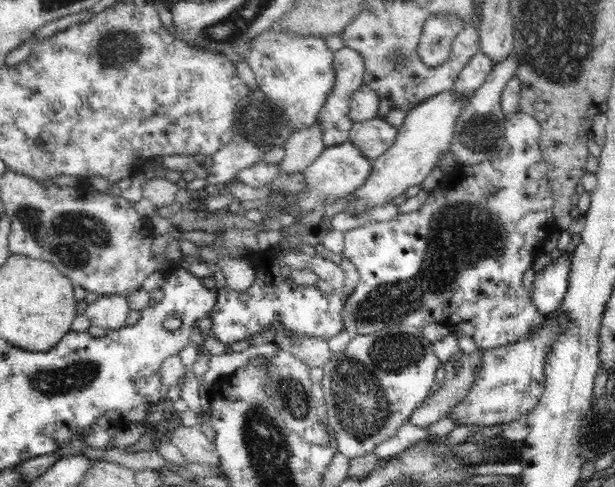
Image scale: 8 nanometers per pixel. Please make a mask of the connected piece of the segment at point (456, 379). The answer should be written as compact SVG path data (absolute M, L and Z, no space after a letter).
M460 349L453 357L462 361L460 372L456 374L453 372L451 361L442 364L446 373L443 387L437 393L433 393L433 397L426 398L419 404L411 412L408 421L413 425L426 428L445 417L445 413L457 405L457 402L462 401L474 387L473 383L477 377L477 367L481 363L482 354L483 350L477 350L469 356Z

